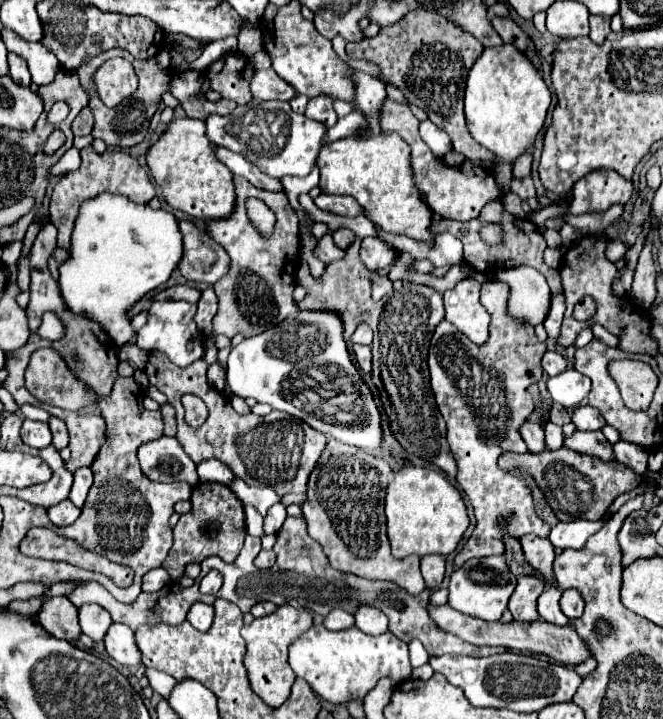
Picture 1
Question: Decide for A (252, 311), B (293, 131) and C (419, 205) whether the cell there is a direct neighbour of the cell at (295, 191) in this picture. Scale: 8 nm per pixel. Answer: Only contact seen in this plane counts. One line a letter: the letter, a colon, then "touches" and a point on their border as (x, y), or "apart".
A: touches (291, 206)
B: touches (298, 176)
C: touches (319, 174)

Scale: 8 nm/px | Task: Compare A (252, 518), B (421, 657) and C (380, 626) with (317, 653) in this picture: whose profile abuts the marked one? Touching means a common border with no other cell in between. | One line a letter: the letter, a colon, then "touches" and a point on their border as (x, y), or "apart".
A: apart
B: touches (409, 656)
C: touches (369, 633)

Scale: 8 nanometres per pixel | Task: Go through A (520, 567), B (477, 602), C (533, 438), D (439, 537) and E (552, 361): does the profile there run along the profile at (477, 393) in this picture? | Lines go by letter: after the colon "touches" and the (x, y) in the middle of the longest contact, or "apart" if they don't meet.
A: touches (503, 542)
B: touches (478, 557)
C: touches (521, 435)
D: touches (460, 490)
E: touches (540, 361)

